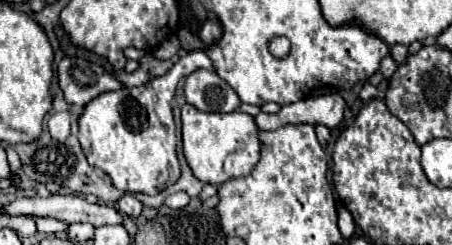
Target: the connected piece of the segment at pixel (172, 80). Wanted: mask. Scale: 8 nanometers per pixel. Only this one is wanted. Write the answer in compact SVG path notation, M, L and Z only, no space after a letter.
M203 51L187 53L171 67L169 73L165 73L161 77L153 77L145 85L121 87L119 91L105 91L105 93L97 95L95 99L91 99L91 103L85 105L85 109L79 117L79 141L81 141L83 153L93 167L103 169L111 177L111 181L117 189L127 191L127 193L157 195L159 191L163 191L165 187L173 185L179 179L181 167L179 167L179 159L177 159L177 151L175 151L175 121L173 121L169 101L173 99L175 87L181 81L181 77L187 77L197 69L209 69L209 71L213 69L211 59Z

